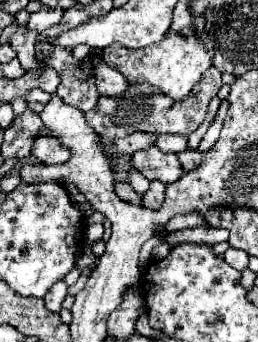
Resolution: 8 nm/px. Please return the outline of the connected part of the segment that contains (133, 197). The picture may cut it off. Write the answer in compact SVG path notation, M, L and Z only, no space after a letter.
M116 181L116 195L126 201L126 203L132 203L132 205L142 205L142 197L128 185L128 183L120 183Z

